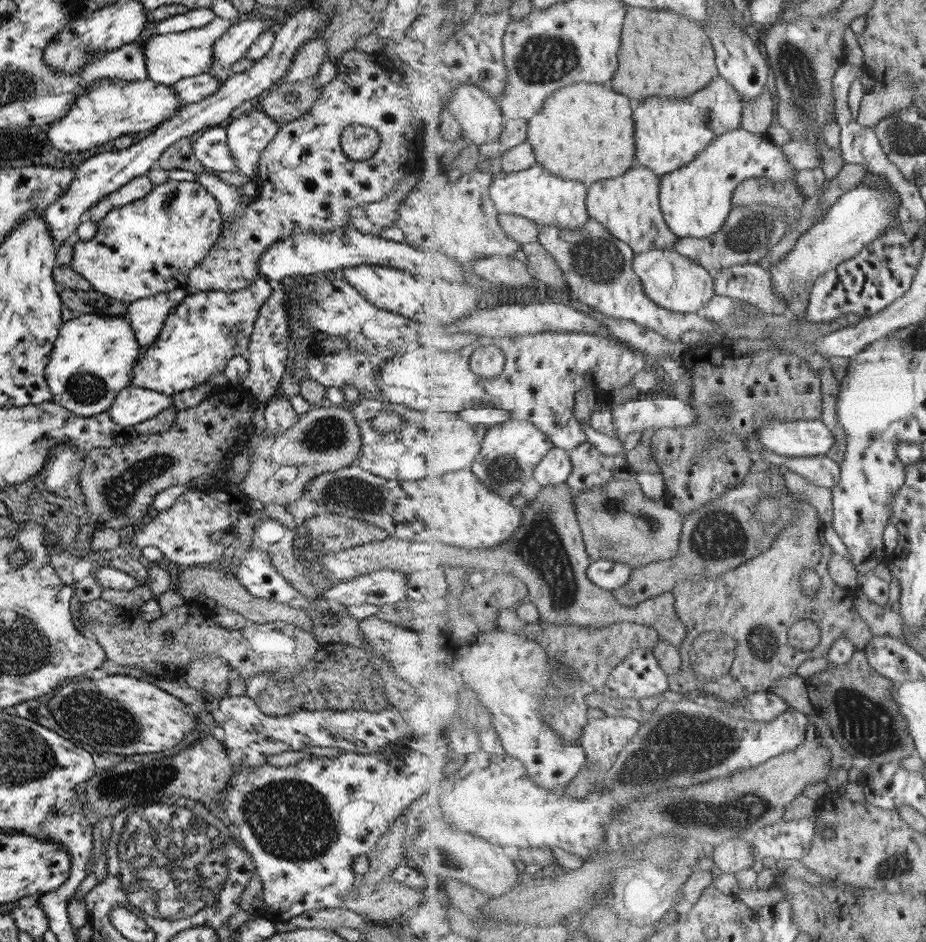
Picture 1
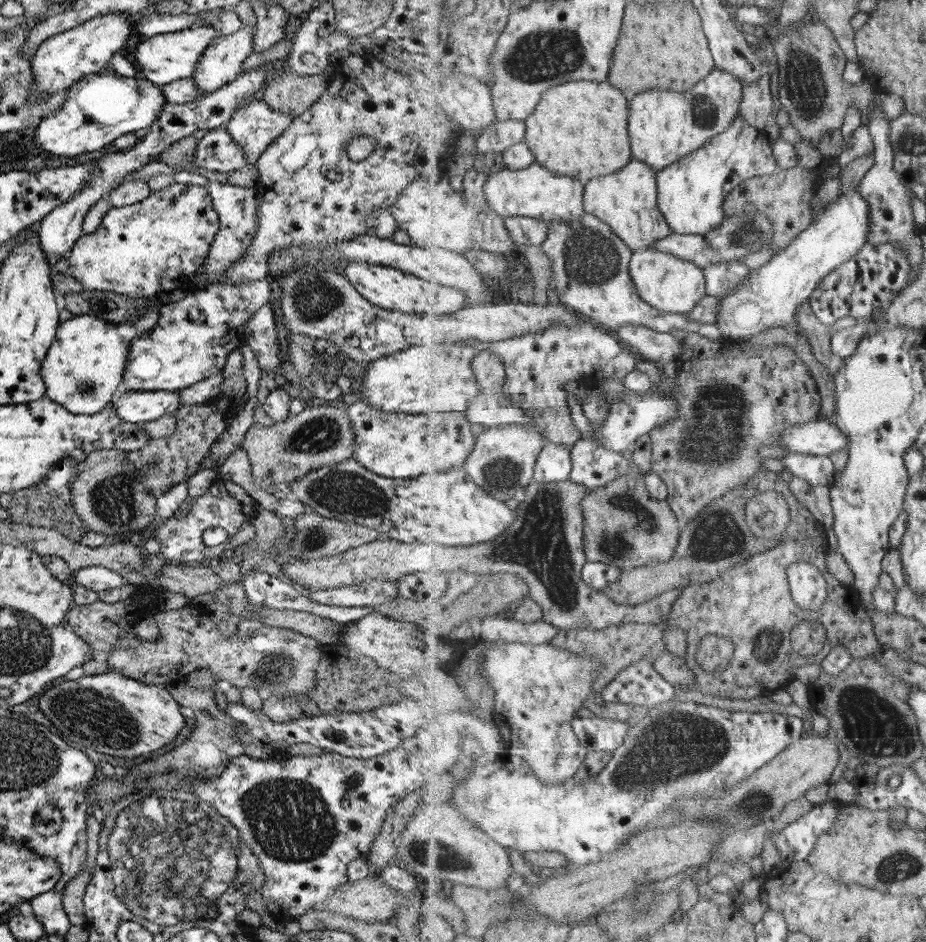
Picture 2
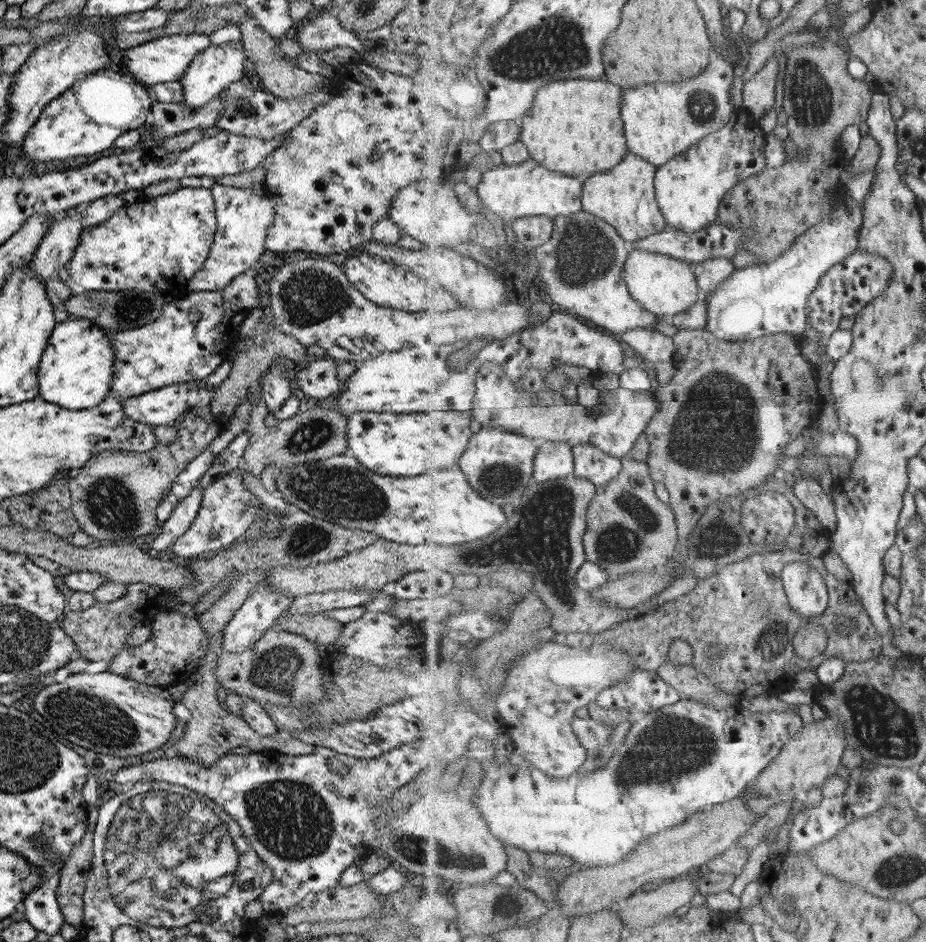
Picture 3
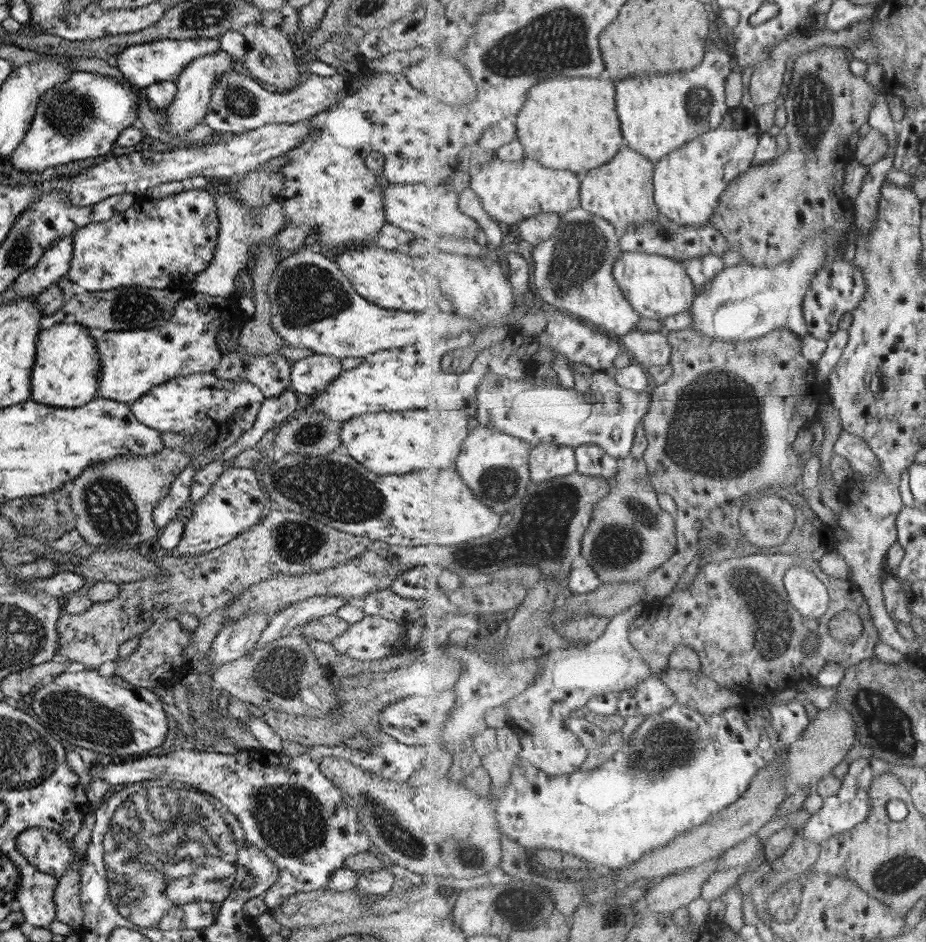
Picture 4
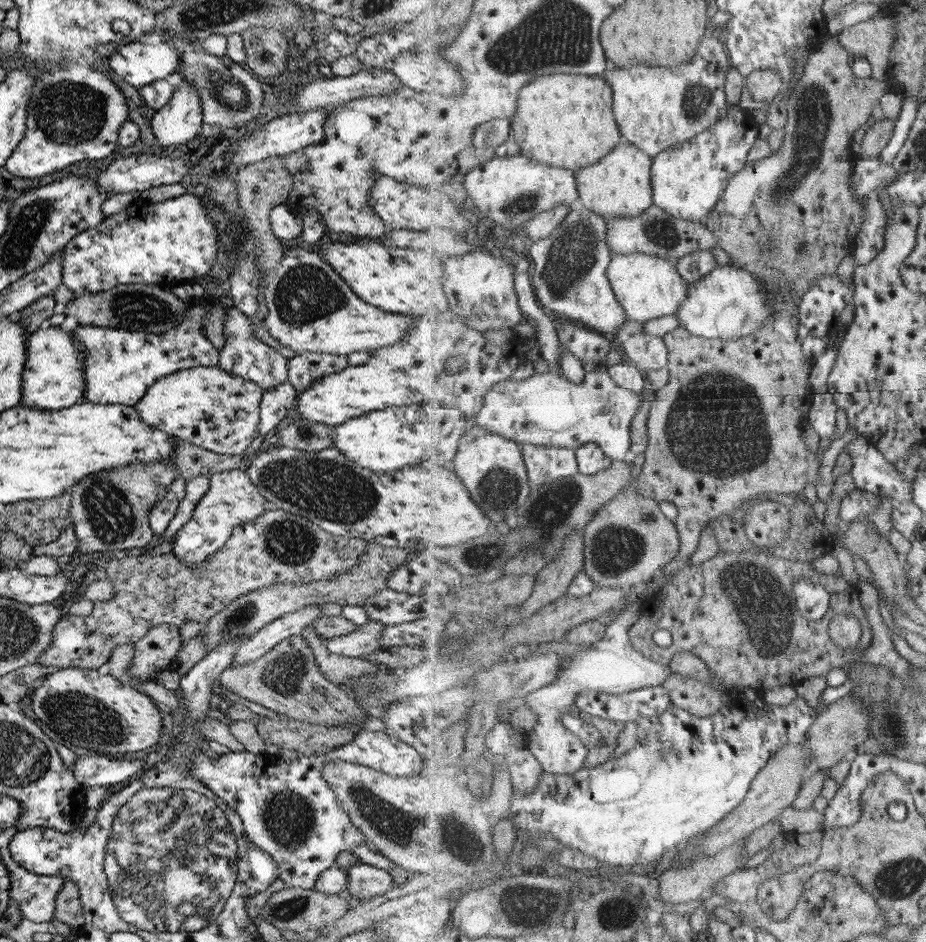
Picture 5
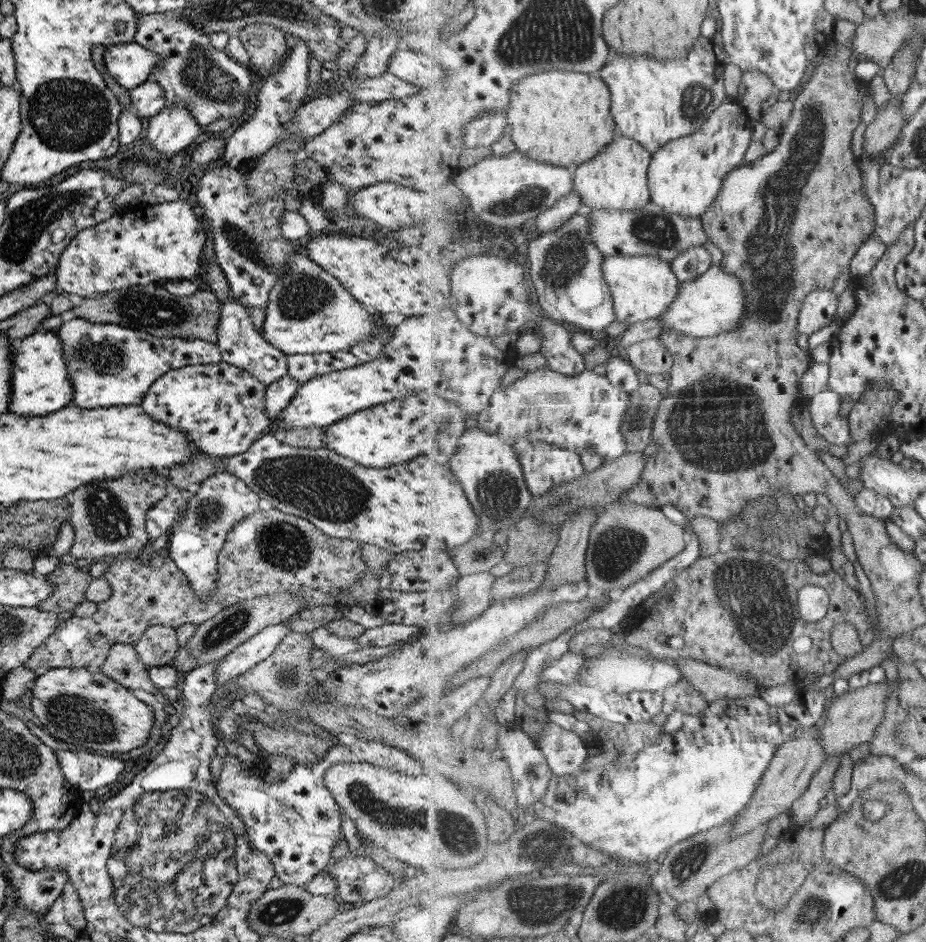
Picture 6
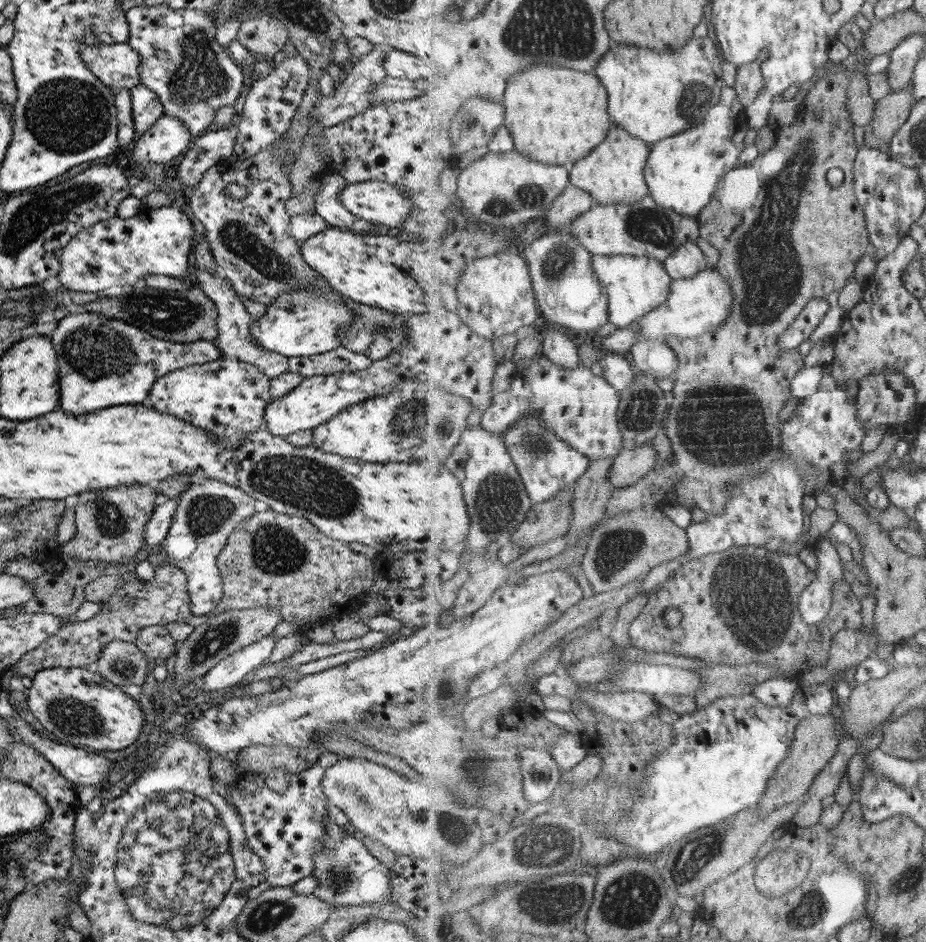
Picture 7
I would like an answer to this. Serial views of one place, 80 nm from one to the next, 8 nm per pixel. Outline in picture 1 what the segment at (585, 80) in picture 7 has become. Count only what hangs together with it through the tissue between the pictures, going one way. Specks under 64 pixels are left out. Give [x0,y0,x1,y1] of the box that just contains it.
[528,83,637,188]

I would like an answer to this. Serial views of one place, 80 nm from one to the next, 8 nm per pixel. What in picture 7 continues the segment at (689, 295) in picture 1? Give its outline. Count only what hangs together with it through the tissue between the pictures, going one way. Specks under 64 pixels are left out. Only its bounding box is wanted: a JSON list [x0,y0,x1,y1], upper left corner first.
[592,255,673,328]

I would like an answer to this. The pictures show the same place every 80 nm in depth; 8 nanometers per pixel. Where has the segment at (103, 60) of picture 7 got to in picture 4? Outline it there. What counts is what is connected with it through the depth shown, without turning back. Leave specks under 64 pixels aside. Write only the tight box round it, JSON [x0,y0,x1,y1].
[111,37,220,90]

